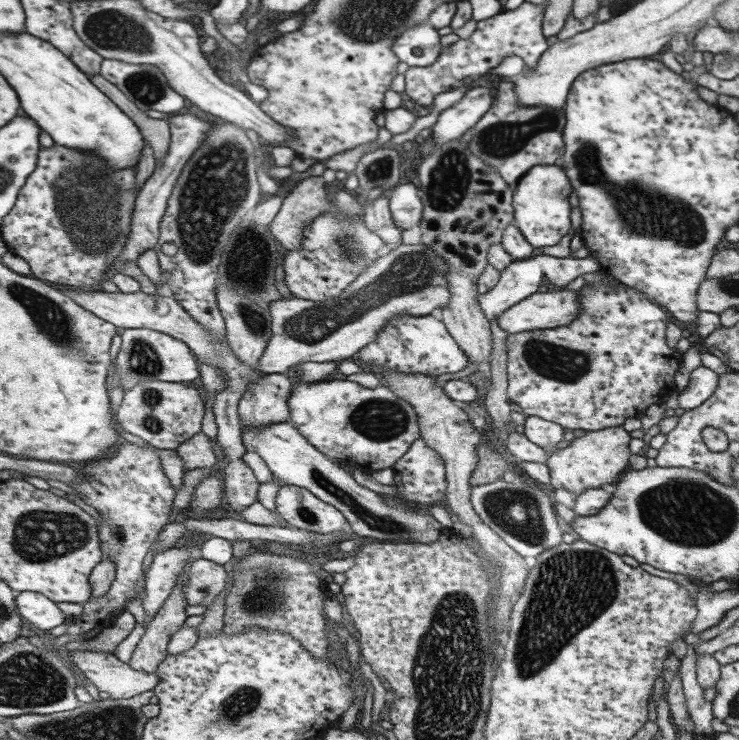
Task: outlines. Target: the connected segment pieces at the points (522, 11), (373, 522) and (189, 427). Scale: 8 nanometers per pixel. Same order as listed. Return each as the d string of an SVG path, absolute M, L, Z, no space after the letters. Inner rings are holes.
M527 1L519 4L513 10L503 9L501 12L476 21L475 30L468 38L443 47L443 54L435 59L435 64L427 67L409 67L404 72L404 90L402 96L411 102L425 107L431 107L433 98L439 92L447 92L452 88L464 85L467 81L479 78L495 68L507 56L515 55L524 62L524 71L533 69L539 56L547 49L546 37L541 32L541 23L546 1L535 5Z
M277 422L259 428L243 426L241 440L245 450L256 452L272 473L273 479L270 482L260 484L257 498L257 502L271 514L276 512L274 500L279 487L295 485L306 488L325 504L338 509L346 518L349 528L358 536L393 540L395 543L407 540L407 542L431 544L441 535L441 524L437 524L431 515L420 514L407 507L386 504L381 495L360 485L353 476L338 468L333 460L319 452L290 422Z
M162 380L142 382L129 391L124 391L124 396L116 411L119 427L139 436L153 447L176 450L203 428L205 402L199 390L186 383L168 383Z

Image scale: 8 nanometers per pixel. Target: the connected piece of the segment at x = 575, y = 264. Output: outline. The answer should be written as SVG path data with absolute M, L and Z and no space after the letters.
M536 252L530 258L512 261L500 271L498 281L493 285L493 288L483 294L478 294L479 308L482 309L487 320L497 319L499 313L530 294L543 289L546 284L547 286L565 286L571 280L575 280L577 276L587 274L587 272L599 271L600 268L601 266L592 257L581 259L570 256L567 258L552 258L551 256L544 256L542 253Z

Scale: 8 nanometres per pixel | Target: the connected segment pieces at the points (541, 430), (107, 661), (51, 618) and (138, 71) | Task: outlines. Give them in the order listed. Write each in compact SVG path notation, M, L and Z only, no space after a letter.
M524 417L523 436L545 450L547 456L555 451L557 442L563 440L564 428L543 418Z
M73 650L73 652L70 652L70 658L78 669L94 683L101 694L111 700L128 699L143 692L154 691L162 683L158 672L136 670L132 666L129 666L129 664L121 662L113 653L93 650Z
M41 592L17 593L18 611L37 631L46 634L52 628L69 621L63 609Z
M106 58L100 73L120 88L141 110L157 110L171 115L177 115L178 110L185 108L187 100L180 92L175 91L163 70L149 64L129 63L117 59Z

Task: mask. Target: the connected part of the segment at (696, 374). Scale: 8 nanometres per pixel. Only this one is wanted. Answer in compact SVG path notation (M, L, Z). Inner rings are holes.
M703 365L693 369L689 373L687 385L677 394L678 407L685 411L697 408L715 390L717 375Z

